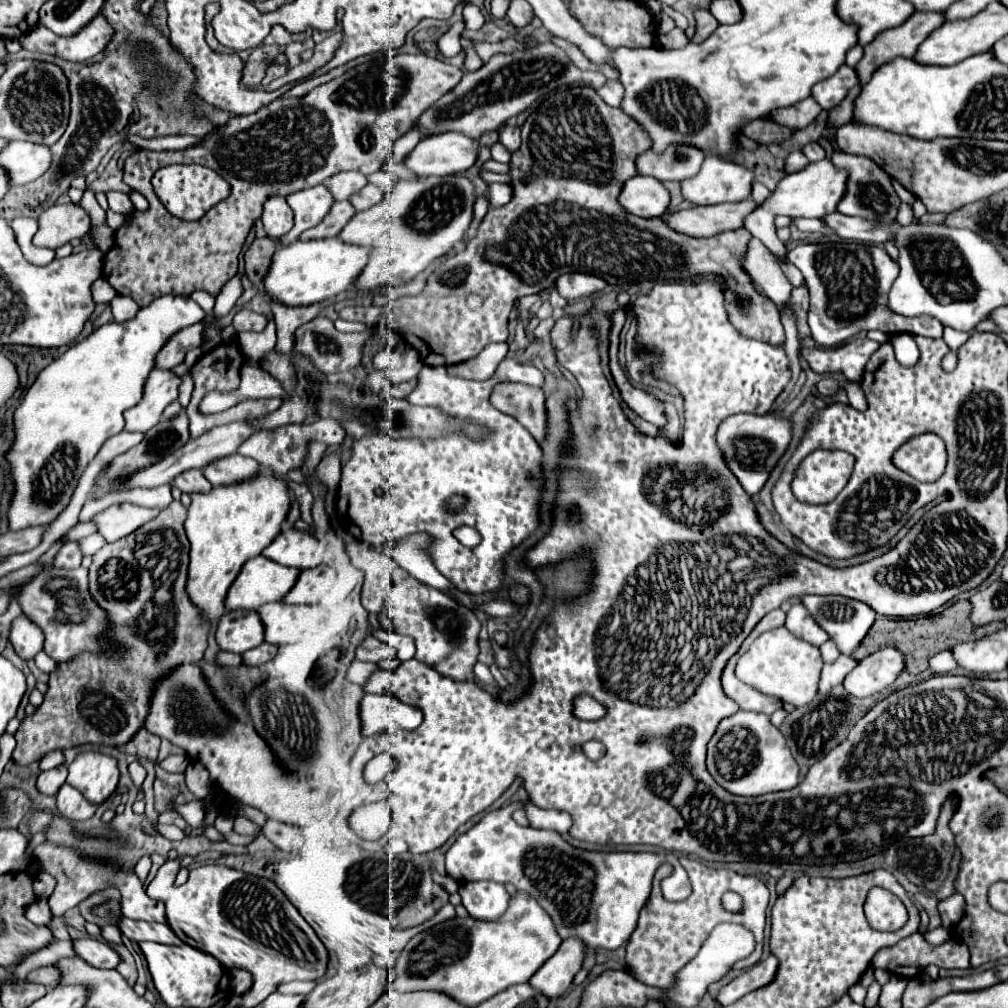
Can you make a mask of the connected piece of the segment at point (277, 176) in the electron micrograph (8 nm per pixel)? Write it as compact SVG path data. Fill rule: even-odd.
M386 55L376 61L368 61L364 65L348 69L344 75L312 89L308 95L300 99L284 97L274 101L274 107L266 105L256 113L238 115L230 119L226 125L214 129L210 137L206 137L200 145L192 149L160 151L160 153L138 149L124 163L124 183L136 187L148 199L150 207L146 211L137 209L132 211L125 219L125 223L116 231L116 243L104 255L102 275L118 291L118 295L134 299L138 307L146 307L148 303L152 303L152 299L158 299L160 295L166 293L192 295L196 289L208 291L212 297L216 297L222 291L222 287L236 275L242 243L254 221L262 215L264 201L268 197L272 195L288 197L290 193L320 185L324 179L340 171L360 171L364 175L380 171L382 165L392 155L394 141L404 133L408 133L416 125L416 119L424 113L424 109L428 109L444 93L456 87L460 79L462 69L450 63L440 63L438 59L430 59L426 55ZM392 75L394 77L400 75L400 83L404 81L404 91L396 97L394 103L392 103ZM204 161L210 169L214 169L220 177L224 177L230 183L232 187L230 197L220 201L198 221L184 221L170 215L154 195L154 189L150 185L152 175L156 173L156 169L172 163L204 165Z

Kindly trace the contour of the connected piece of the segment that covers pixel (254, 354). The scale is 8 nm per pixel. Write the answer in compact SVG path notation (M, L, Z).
M268 321L268 327L262 333L240 333L238 345L244 357L260 361L260 357L276 345L276 329L274 321Z

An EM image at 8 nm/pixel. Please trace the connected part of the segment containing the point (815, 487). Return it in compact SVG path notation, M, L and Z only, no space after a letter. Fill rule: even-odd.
M818 449L802 459L792 479L792 493L802 503L820 505L832 501L848 483L854 457L846 451Z

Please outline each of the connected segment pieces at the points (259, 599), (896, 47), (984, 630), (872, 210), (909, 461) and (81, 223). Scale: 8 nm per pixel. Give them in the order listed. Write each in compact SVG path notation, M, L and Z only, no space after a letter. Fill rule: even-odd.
M258 555L256 559L248 559L240 575L228 589L226 611L256 611L264 603L280 601L294 587L296 579L298 571L292 567L272 563L262 555Z
M914 13L906 23L902 23L896 29L886 29L872 43L864 47L864 57L854 67L860 85L866 85L872 77L872 73L884 65L890 63L896 57L910 59L918 45L944 23L942 13Z
M966 599L956 601L954 605L950 605L948 609L944 609L938 615L930 615L930 617L918 617L918 619L890 619L890 617L878 617L876 623L870 627L868 635L862 639L860 647L852 653L852 657L856 661L864 659L866 655L878 651L880 647L896 647L898 651L904 653L904 665L906 671L912 675L920 675L922 671L926 671L928 667L928 657L934 653L940 653L944 649L952 649L956 643L964 643L964 641L972 641L972 639L980 639L988 633L994 633L998 629L1004 629L1006 625L1002 621L998 623L990 623L984 627L974 627L968 619L970 615L970 603Z
M834 153L832 163L844 171L848 171L848 183L846 183L846 193L844 199L838 203L838 211L844 215L856 215L862 219L872 219L872 221L882 221L882 223L892 223L898 215L900 209L900 197L894 191L892 177L880 169L872 159L860 157L860 155L848 155L848 153Z
M936 433L916 435L892 455L892 463L918 481L940 479L946 461L946 443Z
M52 205L38 217L38 233L34 235L34 243L38 247L58 249L74 237L84 237L90 231L88 215L72 205Z

